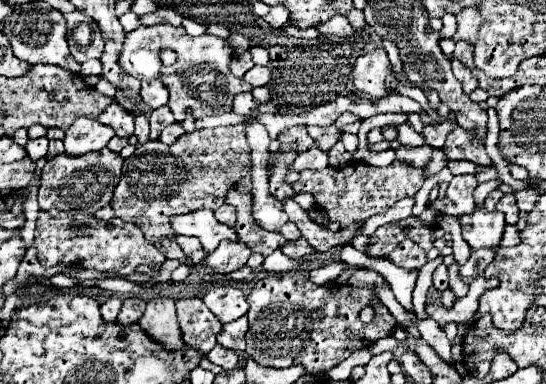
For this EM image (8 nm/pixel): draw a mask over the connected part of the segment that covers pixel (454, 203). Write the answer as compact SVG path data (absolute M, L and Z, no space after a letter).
M456 175L448 183L444 203L432 203L432 207L438 209L440 213L448 213L454 217L460 217L464 213L472 213L472 209L474 209L472 193L474 193L476 185L478 185L478 181L474 175Z

